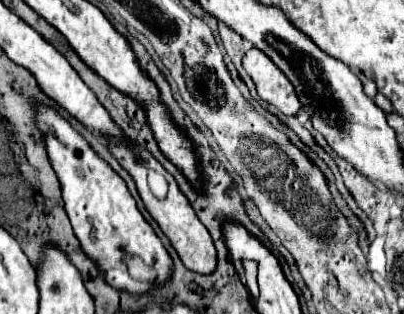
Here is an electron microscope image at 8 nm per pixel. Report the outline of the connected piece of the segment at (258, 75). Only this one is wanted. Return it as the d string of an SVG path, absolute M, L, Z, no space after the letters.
M250 48L242 58L242 66L254 80L262 100L276 106L286 116L294 116L300 110L294 86L290 86L290 80L274 66L274 62L270 62L270 58L266 58L266 54L258 48Z

